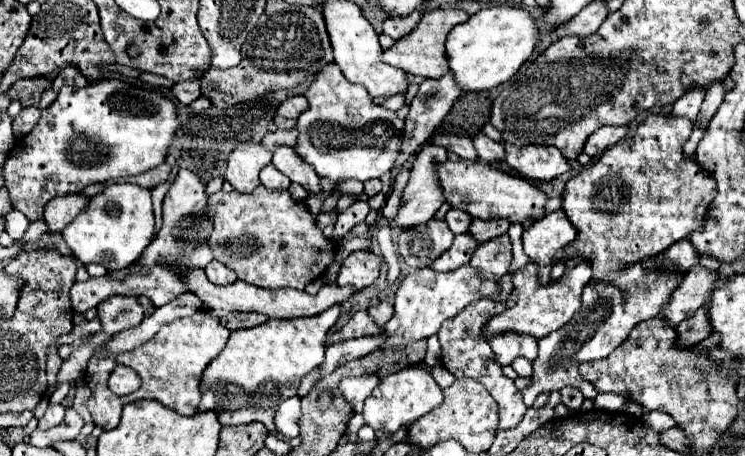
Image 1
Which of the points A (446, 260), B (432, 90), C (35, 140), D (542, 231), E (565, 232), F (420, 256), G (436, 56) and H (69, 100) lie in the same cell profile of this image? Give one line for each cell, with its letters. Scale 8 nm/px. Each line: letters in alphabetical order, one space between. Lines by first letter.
A
B
C H
D E
F
G

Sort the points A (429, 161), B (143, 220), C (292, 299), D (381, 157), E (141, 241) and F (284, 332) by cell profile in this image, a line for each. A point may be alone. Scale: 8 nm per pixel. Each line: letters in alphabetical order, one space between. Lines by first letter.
A
B E
C
D
F

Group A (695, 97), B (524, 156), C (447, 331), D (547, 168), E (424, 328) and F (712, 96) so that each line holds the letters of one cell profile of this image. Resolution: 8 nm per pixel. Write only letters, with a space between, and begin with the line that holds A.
A
B D
C
E
F

